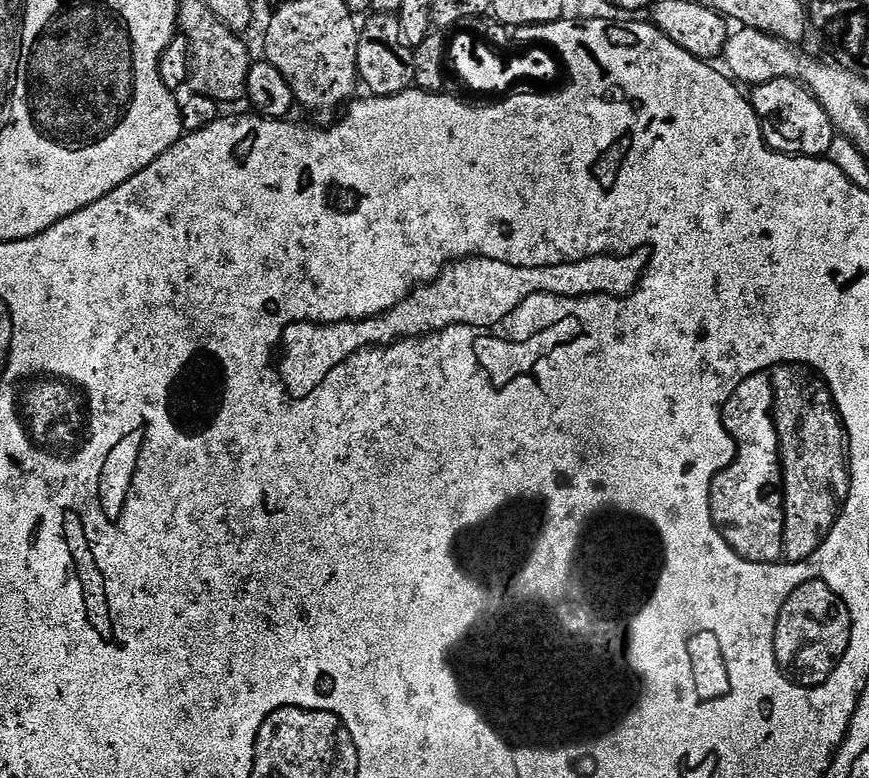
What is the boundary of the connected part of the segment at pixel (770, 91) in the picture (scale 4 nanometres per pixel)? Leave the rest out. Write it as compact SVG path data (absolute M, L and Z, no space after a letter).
M768 78L757 84L760 85L750 92L750 103L756 115L761 118L776 116L780 123L780 136L789 144L787 147L793 153L817 158L827 157L832 148L834 129L826 110L812 97L812 93L799 80L787 78Z

